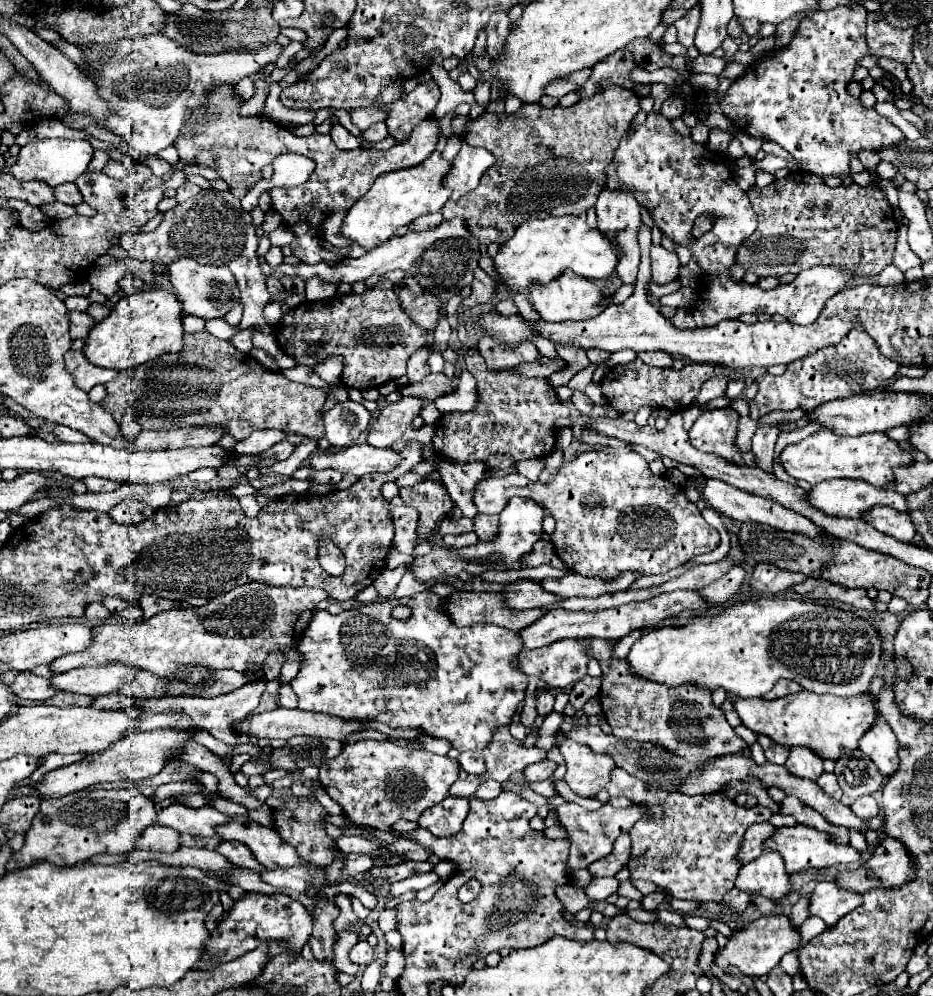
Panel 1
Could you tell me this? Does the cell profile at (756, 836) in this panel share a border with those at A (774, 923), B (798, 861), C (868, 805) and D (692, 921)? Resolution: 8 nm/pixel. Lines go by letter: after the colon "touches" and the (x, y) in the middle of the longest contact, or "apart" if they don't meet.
A: apart
B: touches (766, 838)
C: apart
D: apart

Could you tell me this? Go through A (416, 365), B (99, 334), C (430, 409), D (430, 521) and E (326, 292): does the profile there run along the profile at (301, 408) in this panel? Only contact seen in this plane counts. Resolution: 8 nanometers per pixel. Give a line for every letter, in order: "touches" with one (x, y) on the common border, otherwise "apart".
A: apart
B: touches (162, 354)
C: apart
D: apart
E: apart

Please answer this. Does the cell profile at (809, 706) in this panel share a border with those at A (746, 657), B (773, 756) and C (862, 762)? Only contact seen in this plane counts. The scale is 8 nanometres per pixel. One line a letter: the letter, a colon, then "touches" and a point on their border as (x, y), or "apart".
A: touches (835, 695)
B: touches (774, 740)
C: touches (846, 754)

